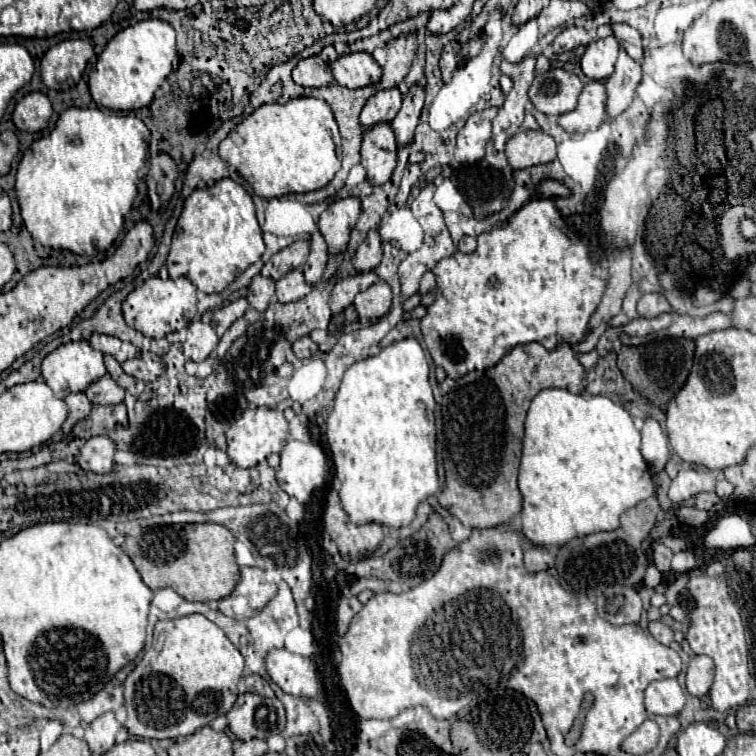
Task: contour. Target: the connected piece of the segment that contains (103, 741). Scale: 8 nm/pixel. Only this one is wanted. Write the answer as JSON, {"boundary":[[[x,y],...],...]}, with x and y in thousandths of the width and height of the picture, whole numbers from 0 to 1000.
{"boundary":[[[139,942],[128,952],[123,952],[118,958],[118,963],[112,966],[112,979],[118,984],[118,992],[123,997],[144,995],[144,989],[149,989],[149,984],[152,984],[157,966],[160,966],[160,958],[152,952],[152,944]]]}

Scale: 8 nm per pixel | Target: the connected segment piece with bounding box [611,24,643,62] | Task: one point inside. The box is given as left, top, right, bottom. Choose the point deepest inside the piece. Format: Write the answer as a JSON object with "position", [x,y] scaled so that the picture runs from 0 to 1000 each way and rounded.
{"position":[832,50]}

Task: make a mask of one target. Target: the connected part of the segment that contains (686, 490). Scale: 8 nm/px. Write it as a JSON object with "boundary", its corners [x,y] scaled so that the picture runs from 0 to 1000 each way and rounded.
{"boundary":[[[909,619],[901,622],[890,635],[885,646],[885,659],[890,664],[909,661],[911,656],[919,656],[925,651],[946,651],[946,627],[935,624],[935,619]]]}

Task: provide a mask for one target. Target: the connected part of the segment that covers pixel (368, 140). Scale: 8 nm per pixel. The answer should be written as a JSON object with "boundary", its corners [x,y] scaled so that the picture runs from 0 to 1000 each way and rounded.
{"boundary":[[[499,164],[480,177],[478,220],[485,228],[485,238],[493,246],[504,246],[515,238],[525,217],[522,177],[515,164]]]}

